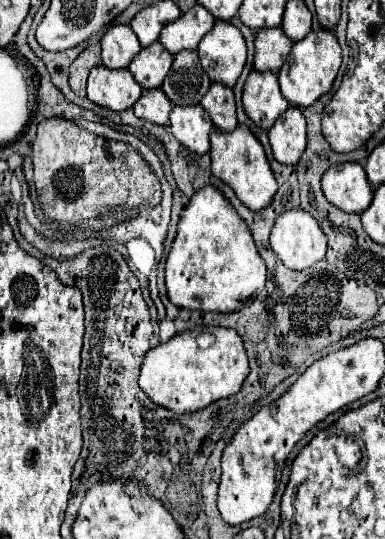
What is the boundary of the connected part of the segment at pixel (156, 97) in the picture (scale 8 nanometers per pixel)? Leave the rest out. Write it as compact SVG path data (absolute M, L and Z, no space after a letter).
M153 88L141 94L141 98L135 102L133 112L137 118L143 118L147 122L167 126L169 124L169 112L171 112L171 102L167 96L163 96L161 88Z

